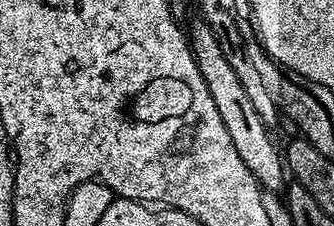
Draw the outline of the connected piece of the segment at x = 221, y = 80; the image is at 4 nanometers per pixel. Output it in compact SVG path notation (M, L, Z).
M195 20L188 26L190 51L194 53L196 64L204 76L204 84L208 84L208 92L220 111L220 120L224 120L224 128L228 128L228 136L232 136L232 145L236 148L236 156L244 160L244 164L253 172L255 180L263 191L281 191L288 182L288 170L284 165L283 155L274 147L270 139L271 131L266 121L256 112L252 100L248 100L248 92L244 92L244 84L240 84L240 76L236 76L232 64L228 64L228 56L224 56L224 48L220 48L220 40L212 32L207 22Z

